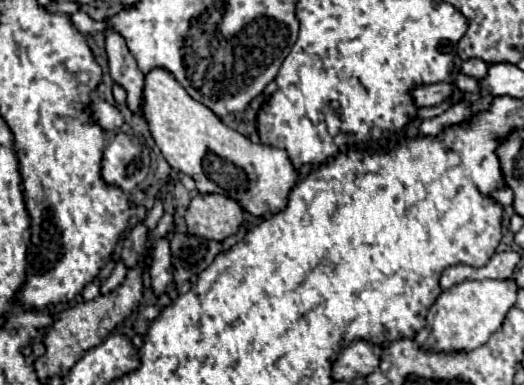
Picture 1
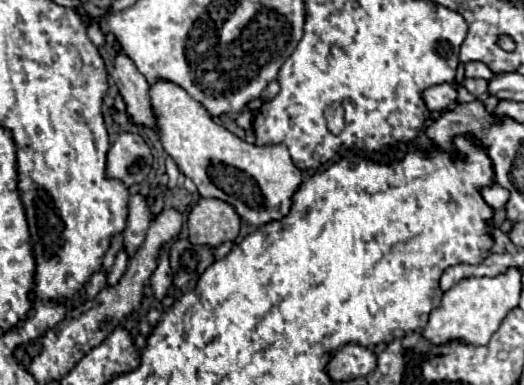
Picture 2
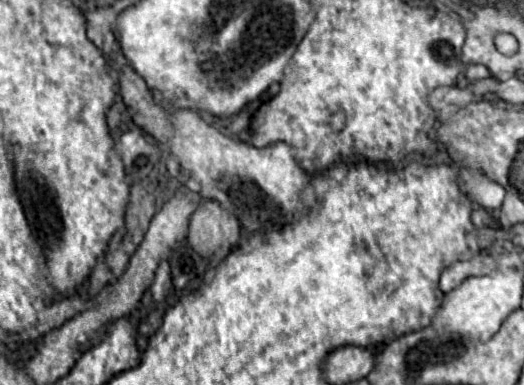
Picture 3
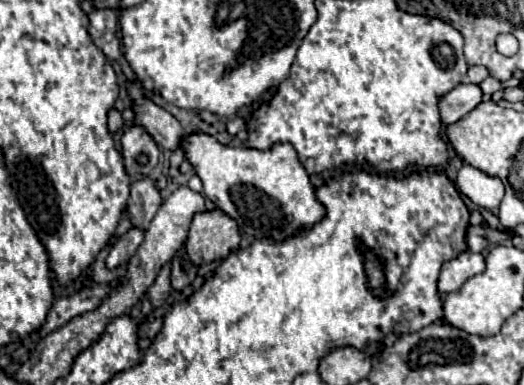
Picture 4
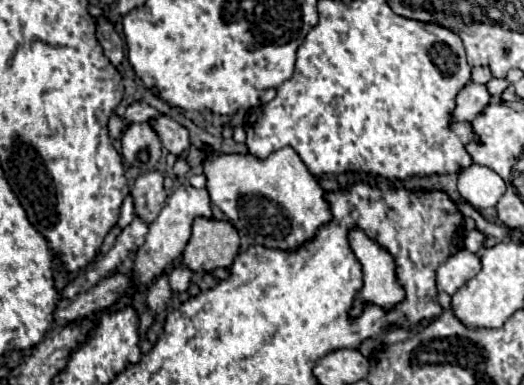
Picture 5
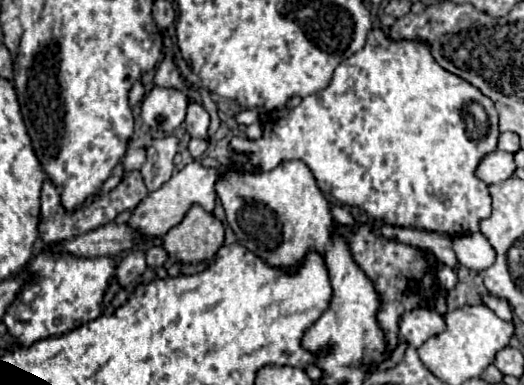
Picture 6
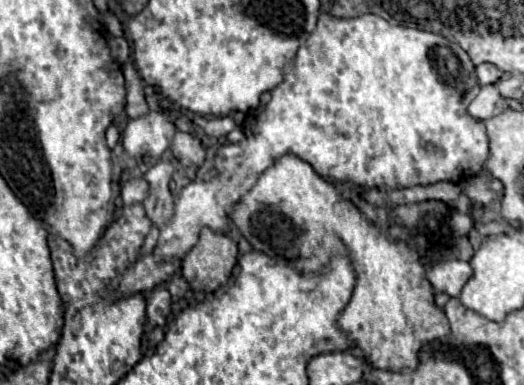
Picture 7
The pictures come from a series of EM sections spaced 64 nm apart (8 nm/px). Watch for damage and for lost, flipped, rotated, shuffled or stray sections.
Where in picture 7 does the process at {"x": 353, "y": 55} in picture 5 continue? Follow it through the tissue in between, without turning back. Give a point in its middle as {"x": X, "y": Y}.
{"x": 383, "y": 106}

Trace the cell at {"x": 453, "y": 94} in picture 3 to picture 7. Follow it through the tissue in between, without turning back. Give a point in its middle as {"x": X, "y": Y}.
{"x": 489, "y": 103}

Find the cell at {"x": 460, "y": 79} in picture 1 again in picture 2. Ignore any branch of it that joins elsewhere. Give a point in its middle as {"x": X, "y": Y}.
{"x": 476, "y": 87}

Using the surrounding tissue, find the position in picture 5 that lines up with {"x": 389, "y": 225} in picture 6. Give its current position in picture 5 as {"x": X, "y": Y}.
{"x": 393, "y": 187}

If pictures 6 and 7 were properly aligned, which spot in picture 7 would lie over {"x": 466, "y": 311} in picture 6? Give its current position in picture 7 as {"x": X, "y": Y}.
{"x": 491, "y": 248}

